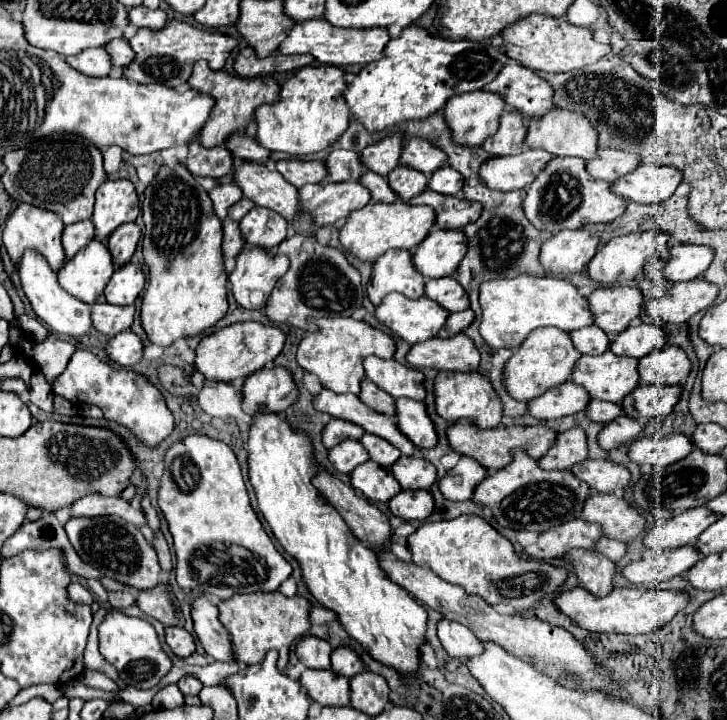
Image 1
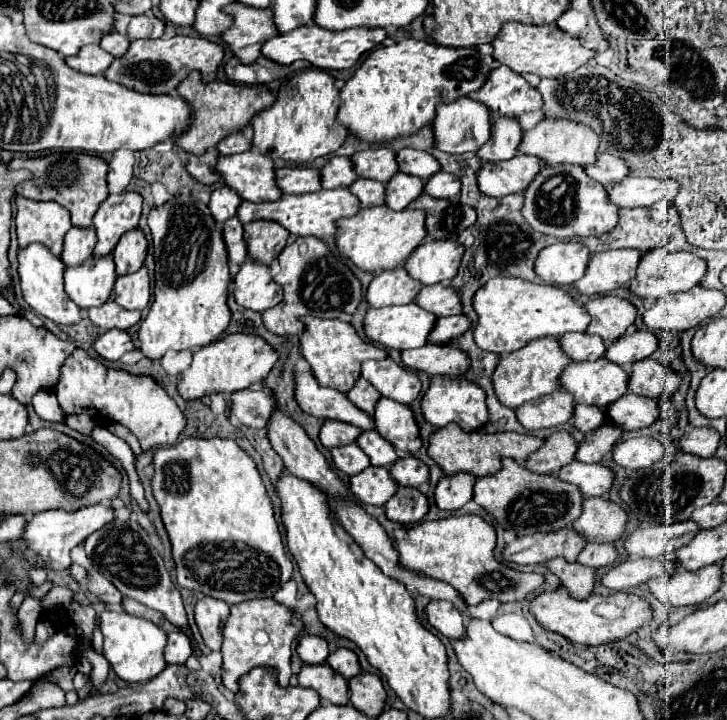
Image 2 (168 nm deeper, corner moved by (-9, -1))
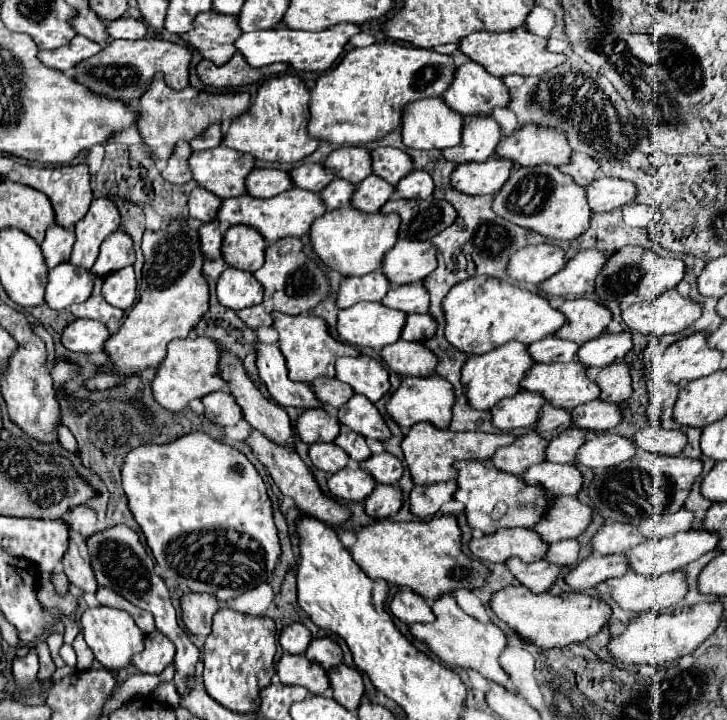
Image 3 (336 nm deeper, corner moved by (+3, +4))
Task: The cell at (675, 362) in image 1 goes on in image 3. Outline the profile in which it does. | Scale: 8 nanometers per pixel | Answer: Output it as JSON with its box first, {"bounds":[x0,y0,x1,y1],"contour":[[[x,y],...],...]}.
{"bounds":[594,361,632,403],"contour":[[[616,361],[594,375],[594,381],[600,387],[600,399],[612,403],[624,403],[632,395],[632,377],[630,365],[626,361]]]}

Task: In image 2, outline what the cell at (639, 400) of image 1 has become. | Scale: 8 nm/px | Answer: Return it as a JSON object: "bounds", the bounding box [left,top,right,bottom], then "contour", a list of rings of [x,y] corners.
{"bounds":[606,394,658,430],"contour":[[[624,394],[606,408],[606,418],[622,430],[646,428],[658,418],[658,402],[652,398],[636,398],[636,394]]]}

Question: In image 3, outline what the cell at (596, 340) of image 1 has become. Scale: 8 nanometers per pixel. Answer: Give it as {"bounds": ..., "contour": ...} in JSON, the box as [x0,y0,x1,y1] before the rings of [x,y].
{"bounds":[528,335,580,363],"contour":[[[548,335],[532,345],[528,345],[528,353],[536,363],[556,363],[556,361],[572,361],[578,353],[580,345],[560,339],[556,335]]]}

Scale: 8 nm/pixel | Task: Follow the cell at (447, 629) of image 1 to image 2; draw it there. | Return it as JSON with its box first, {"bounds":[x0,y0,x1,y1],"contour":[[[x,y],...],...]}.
{"bounds":[426,600,466,638],"contour":[[[430,600],[426,606],[426,620],[446,638],[462,638],[466,634],[462,614],[448,600]]]}

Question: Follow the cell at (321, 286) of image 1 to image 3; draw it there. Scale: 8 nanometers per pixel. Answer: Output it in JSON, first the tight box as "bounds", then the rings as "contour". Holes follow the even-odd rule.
{"bounds":[238,237,330,329],"contour":[[[284,237],[266,247],[266,263],[254,273],[254,277],[264,287],[264,301],[256,307],[248,307],[238,311],[238,317],[252,329],[272,327],[272,311],[282,311],[288,315],[310,313],[320,301],[324,301],[330,293],[330,279],[326,271],[318,265],[318,261],[310,259],[304,253],[304,245],[296,237]],[[282,293],[282,299],[280,299]]]}

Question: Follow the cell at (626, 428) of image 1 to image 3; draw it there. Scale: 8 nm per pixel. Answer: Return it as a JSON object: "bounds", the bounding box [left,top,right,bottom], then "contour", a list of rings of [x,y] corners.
{"bounds":[546,427,592,463],"contour":[[[570,427],[564,433],[560,433],[558,437],[554,437],[546,449],[546,461],[554,461],[554,463],[576,463],[576,449],[580,449],[580,445],[584,441],[588,441],[588,435],[592,431],[584,431],[584,429],[576,429]]]}

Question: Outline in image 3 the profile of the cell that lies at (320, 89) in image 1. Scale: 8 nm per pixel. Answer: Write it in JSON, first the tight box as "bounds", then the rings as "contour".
{"bounds":[224,75,320,163],"contour":[[[276,75],[266,79],[252,105],[246,113],[232,121],[228,133],[224,135],[224,145],[242,153],[250,153],[254,159],[262,161],[280,161],[280,163],[296,163],[310,153],[314,153],[320,145],[314,137],[308,137],[308,101],[310,89],[298,75]]]}

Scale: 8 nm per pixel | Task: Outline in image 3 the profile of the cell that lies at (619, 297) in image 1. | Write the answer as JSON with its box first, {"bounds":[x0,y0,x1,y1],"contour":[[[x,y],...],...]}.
{"bounds":[556,299,612,345],"contour":[[[568,299],[560,311],[566,315],[566,325],[556,331],[558,337],[574,341],[578,345],[602,335],[612,321],[612,311],[592,299]]]}

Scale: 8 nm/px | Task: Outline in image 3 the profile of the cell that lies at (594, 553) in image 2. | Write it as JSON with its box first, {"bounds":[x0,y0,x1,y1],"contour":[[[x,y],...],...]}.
{"bounds":[546,539,580,565],"contour":[[[576,539],[572,541],[558,541],[558,543],[552,543],[548,553],[546,553],[546,561],[552,561],[552,563],[558,563],[558,565],[574,565],[578,561],[578,553],[580,553],[580,545]]]}

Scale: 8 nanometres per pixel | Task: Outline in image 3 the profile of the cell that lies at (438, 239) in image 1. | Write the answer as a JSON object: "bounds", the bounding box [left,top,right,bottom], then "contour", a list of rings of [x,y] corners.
{"bounds":[382,241,436,285],"contour":[[[398,241],[384,257],[382,271],[392,285],[420,283],[436,269],[436,247],[430,241]]]}

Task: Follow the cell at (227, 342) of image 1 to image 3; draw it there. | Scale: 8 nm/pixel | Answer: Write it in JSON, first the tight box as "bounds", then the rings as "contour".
{"bounds":[152,337,228,411],"contour":[[[188,337],[188,339],[172,341],[168,345],[166,359],[160,363],[158,373],[152,381],[156,401],[170,411],[182,411],[192,399],[226,389],[228,381],[220,377],[220,369],[218,369],[222,351],[224,349],[212,337],[194,337],[194,339]]]}

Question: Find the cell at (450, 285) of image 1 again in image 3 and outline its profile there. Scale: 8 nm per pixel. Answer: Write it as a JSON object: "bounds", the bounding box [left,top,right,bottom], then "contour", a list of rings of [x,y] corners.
{"bounds":[382,283,428,313],"contour":[[[422,283],[392,287],[382,303],[404,313],[428,313],[428,289]]]}

